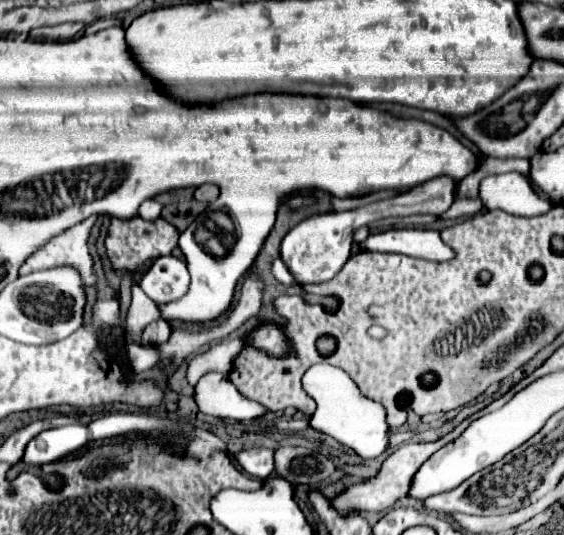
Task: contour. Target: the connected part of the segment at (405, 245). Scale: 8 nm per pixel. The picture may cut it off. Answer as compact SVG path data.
M390 229L386 232L370 234L360 244L360 248L373 252L397 252L429 262L449 262L455 252L449 248L436 230Z

